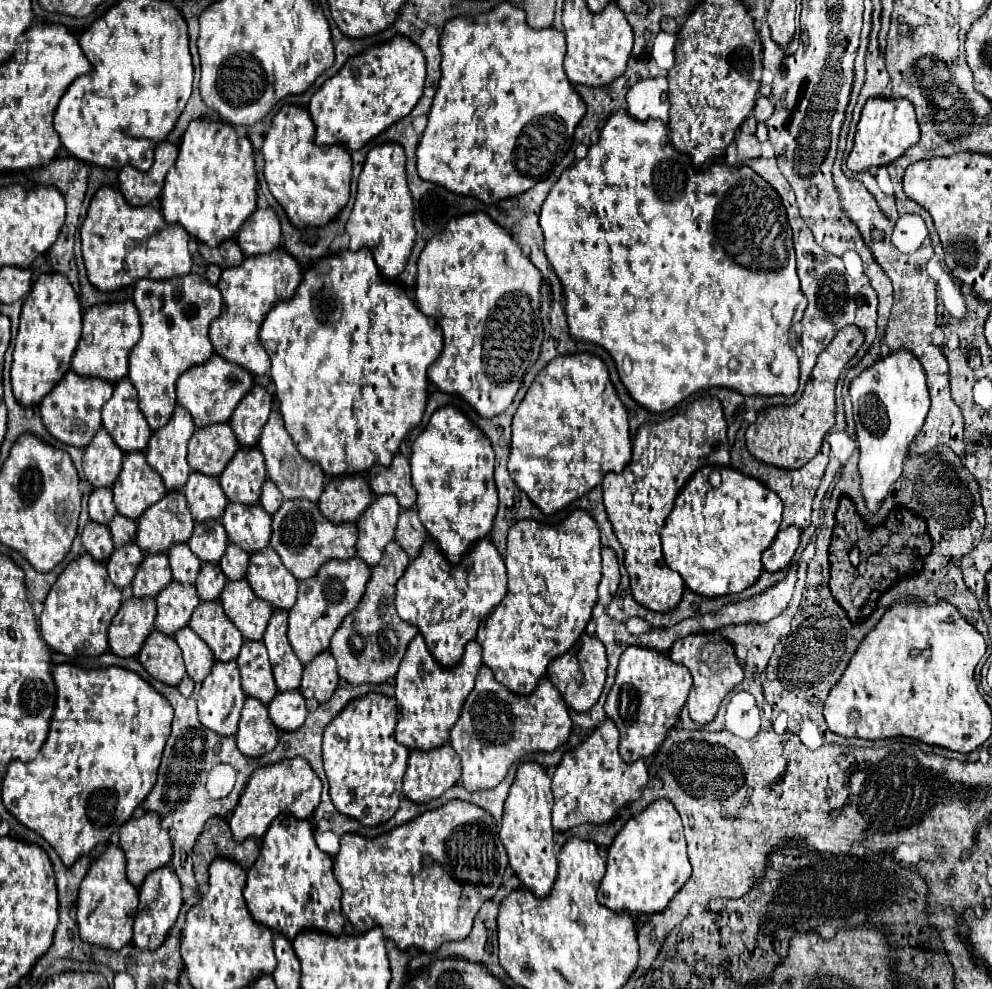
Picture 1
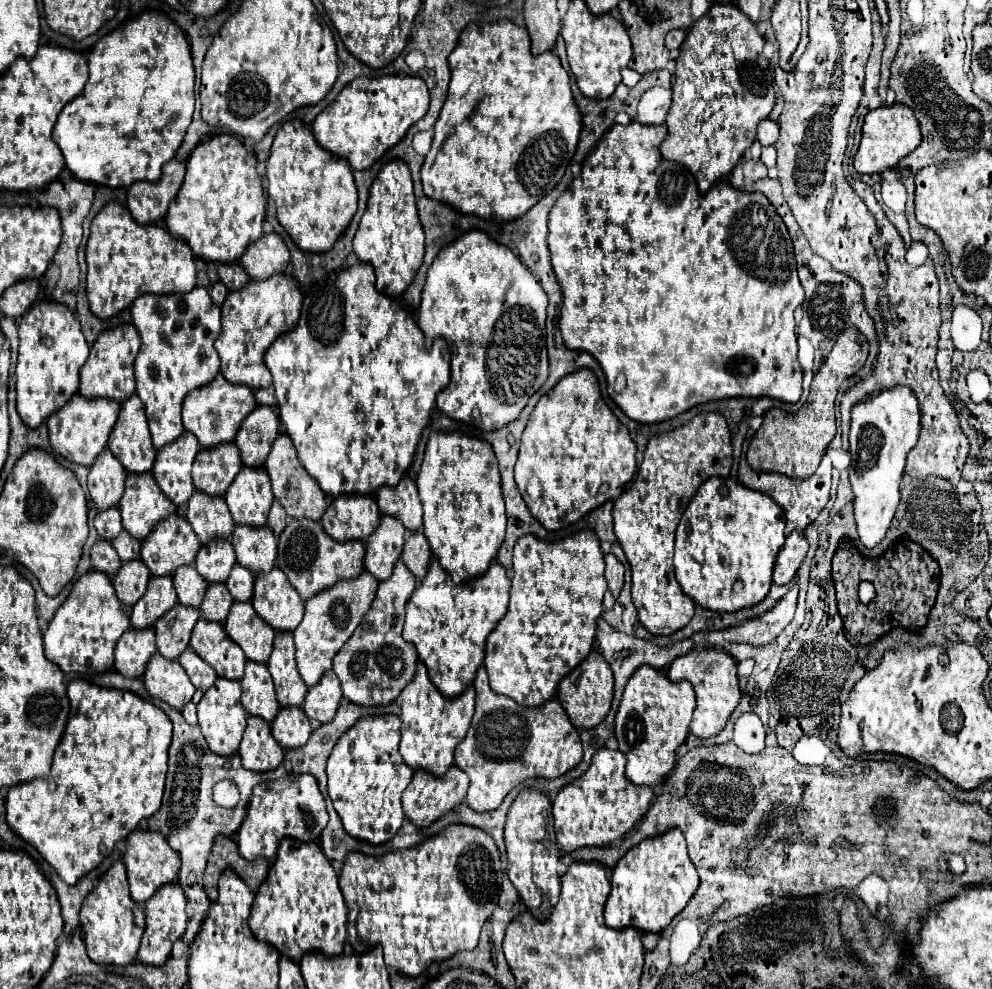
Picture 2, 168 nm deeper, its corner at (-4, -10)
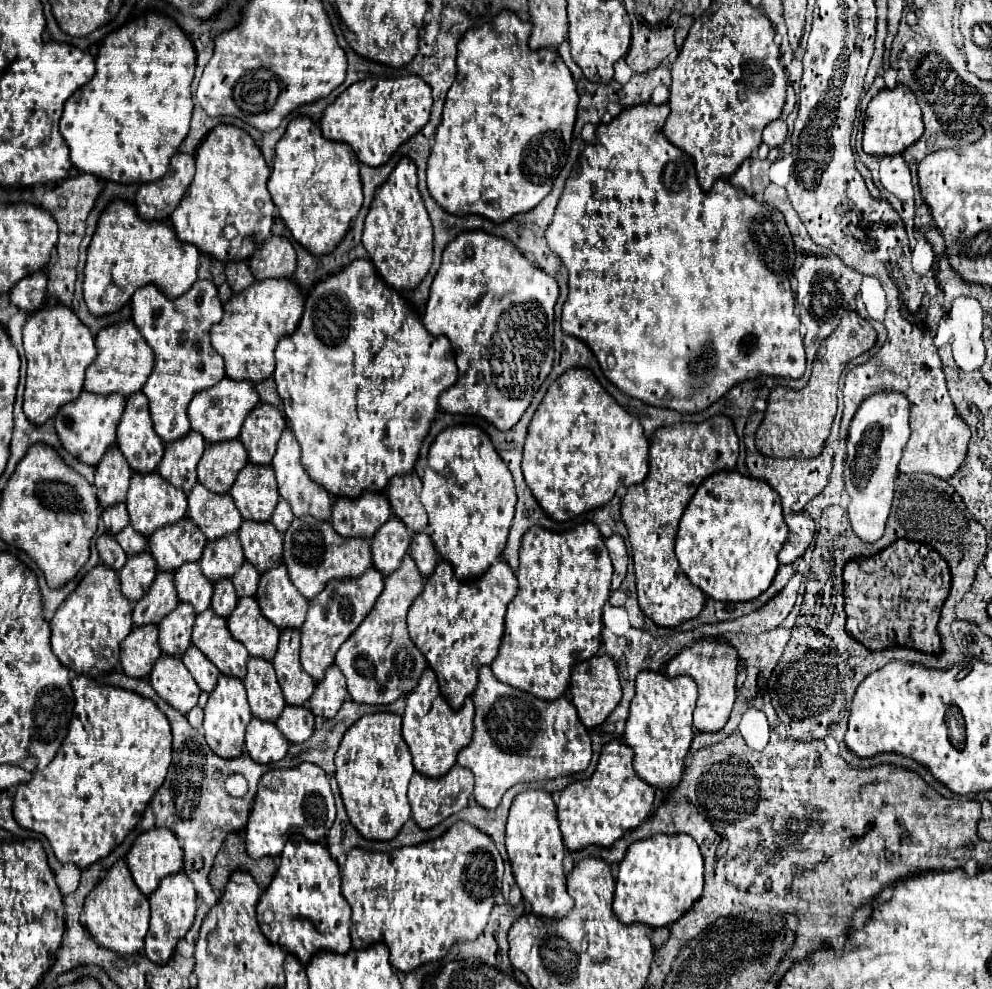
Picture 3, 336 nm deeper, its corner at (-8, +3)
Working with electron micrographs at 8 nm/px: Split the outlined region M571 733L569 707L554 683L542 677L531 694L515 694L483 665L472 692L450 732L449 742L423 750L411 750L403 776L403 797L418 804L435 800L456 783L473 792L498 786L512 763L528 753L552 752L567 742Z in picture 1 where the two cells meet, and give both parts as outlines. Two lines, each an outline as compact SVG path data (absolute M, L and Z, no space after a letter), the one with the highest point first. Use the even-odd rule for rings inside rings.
M483 665L472 692L450 732L452 745L461 761L461 785L473 792L498 786L507 776L512 763L528 753L552 752L567 742L571 733L569 707L554 683L542 677L531 694L515 694L502 685Z
M445 742L442 746L423 750L411 750L408 765L403 776L403 797L418 804L435 800L461 781L461 761L452 745Z

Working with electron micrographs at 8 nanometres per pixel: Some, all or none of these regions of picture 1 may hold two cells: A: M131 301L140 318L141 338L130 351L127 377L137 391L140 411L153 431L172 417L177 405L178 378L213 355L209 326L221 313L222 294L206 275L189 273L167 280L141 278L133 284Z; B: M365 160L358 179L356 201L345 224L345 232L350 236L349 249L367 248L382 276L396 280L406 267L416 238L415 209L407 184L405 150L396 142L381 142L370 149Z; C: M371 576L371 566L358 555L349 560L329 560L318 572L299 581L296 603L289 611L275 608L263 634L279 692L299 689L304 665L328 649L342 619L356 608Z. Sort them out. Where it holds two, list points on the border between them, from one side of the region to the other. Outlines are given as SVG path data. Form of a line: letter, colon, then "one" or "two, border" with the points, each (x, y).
A: one
B: one
C: two, border (289, 611), (286, 630), (287, 640), (295, 656), (303, 665)

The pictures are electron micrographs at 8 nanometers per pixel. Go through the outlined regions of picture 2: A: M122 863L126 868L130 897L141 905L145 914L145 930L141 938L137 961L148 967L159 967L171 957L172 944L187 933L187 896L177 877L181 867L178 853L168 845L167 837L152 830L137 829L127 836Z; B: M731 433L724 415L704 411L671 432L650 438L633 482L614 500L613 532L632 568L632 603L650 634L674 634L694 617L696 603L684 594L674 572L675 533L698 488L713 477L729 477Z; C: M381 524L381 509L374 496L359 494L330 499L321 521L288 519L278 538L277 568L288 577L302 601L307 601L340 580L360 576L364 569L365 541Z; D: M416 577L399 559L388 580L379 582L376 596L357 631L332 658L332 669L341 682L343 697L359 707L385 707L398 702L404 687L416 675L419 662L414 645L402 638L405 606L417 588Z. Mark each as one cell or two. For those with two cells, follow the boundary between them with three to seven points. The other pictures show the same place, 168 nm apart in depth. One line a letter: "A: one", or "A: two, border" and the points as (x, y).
A: two, border (176, 881), (162, 885), (142, 906)
B: one
C: two, border (321, 521), (322, 528), (338, 542), (344, 542), (349, 539), (358, 539), (363, 542)
D: one

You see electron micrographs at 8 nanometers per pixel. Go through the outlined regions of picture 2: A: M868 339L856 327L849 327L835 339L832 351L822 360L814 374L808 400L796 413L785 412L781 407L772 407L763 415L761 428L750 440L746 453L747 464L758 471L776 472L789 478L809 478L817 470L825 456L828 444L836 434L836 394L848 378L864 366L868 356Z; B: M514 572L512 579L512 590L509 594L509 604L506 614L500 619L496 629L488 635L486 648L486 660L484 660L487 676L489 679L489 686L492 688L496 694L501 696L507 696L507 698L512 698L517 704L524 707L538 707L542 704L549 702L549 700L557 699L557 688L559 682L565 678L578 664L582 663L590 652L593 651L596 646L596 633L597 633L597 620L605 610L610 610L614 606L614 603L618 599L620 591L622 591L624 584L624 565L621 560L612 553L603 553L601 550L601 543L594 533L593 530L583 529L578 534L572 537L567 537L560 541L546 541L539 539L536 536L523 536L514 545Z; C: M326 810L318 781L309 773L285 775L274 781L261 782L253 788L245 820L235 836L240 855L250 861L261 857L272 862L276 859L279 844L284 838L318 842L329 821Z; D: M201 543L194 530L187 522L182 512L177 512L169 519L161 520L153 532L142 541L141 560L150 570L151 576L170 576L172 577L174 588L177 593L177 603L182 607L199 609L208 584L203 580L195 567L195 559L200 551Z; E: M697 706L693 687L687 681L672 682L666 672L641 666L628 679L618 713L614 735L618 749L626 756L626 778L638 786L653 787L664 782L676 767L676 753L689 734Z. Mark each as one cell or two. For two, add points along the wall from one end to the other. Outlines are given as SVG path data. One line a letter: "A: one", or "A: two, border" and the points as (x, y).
A: one
B: two, border (605, 553), (603, 561), (606, 588), (602, 598), (602, 604), (605, 609)
C: one
D: two, border (194, 563), (181, 565), (172, 576)
E: one

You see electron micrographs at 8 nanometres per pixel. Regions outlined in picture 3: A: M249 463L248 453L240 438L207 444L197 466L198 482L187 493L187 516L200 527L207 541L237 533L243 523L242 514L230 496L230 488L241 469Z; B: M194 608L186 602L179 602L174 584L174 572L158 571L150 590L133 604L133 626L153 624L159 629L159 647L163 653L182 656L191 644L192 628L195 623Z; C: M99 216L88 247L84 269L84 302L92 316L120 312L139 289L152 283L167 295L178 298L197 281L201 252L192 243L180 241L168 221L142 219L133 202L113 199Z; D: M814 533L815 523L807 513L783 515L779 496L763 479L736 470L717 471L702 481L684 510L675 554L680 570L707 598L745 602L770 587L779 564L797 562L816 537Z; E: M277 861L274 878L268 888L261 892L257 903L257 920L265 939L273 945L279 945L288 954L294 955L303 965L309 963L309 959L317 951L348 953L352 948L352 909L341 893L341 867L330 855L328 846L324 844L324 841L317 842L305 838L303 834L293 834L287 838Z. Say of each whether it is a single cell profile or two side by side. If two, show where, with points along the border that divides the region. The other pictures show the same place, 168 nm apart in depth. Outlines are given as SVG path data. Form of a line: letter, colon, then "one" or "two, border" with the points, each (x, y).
A: two, border (198, 482), (214, 492), (228, 493)
B: two, border (179, 602), (168, 614), (157, 624)
C: one
D: two, border (784, 516), (788, 532), (785, 541), (777, 551), (776, 557), (779, 563)
E: one

